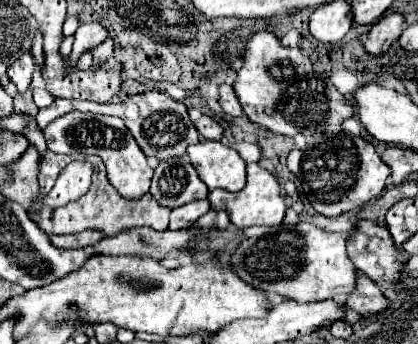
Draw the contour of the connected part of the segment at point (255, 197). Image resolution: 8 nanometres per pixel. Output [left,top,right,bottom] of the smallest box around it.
[208,162,286,228]

